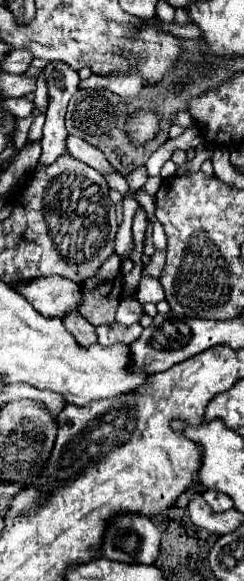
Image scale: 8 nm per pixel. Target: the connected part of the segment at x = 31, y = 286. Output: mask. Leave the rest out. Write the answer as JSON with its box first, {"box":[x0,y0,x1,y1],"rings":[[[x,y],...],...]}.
{"box":[16,277,80,317],"rings":[[[38,277],[26,285],[16,285],[16,291],[44,317],[64,317],[80,301],[80,285],[64,277]]]}

